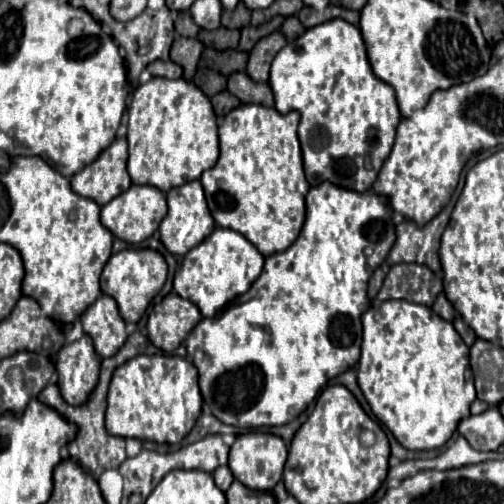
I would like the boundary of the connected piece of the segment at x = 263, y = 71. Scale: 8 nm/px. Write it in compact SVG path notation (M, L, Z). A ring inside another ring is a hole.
M273 32L265 38L261 38L255 48L249 52L249 64L247 64L247 74L257 80L257 82L267 82L269 80L269 68L275 58L275 54L287 44L287 38L283 32Z

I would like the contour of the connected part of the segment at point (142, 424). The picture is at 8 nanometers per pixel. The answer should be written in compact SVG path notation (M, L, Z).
M141 354L115 370L107 402L105 424L109 434L177 444L191 432L201 412L203 396L197 384L197 370L191 360L177 354Z

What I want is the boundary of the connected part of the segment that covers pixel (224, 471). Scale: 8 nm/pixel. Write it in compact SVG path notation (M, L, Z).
M219 466L215 472L213 472L213 478L215 478L215 484L225 492L229 486L231 486L231 482L233 482L233 474L231 474L231 470L229 470L229 466Z

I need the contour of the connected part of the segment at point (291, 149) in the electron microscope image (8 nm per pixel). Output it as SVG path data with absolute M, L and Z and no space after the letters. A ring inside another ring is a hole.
M241 104L233 108L219 126L219 160L213 168L201 174L205 198L217 226L241 232L251 244L257 246L263 256L281 252L291 246L305 222L305 194L309 192L309 182L303 170L297 124L299 112L295 110L291 110L289 114L279 114L275 108L259 104Z

